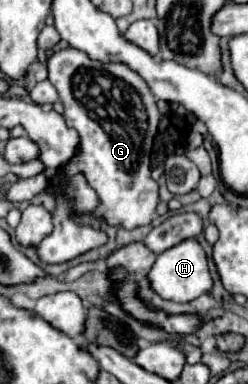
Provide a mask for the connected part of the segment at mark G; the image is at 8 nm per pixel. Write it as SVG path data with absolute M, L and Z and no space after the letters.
M70 46L48 54L44 66L64 104L66 126L80 134L76 154L60 166L58 194L70 196L70 178L84 174L100 200L92 216L124 230L150 224L158 204L158 182L150 176L150 150L160 112L148 84L124 62L98 62Z

